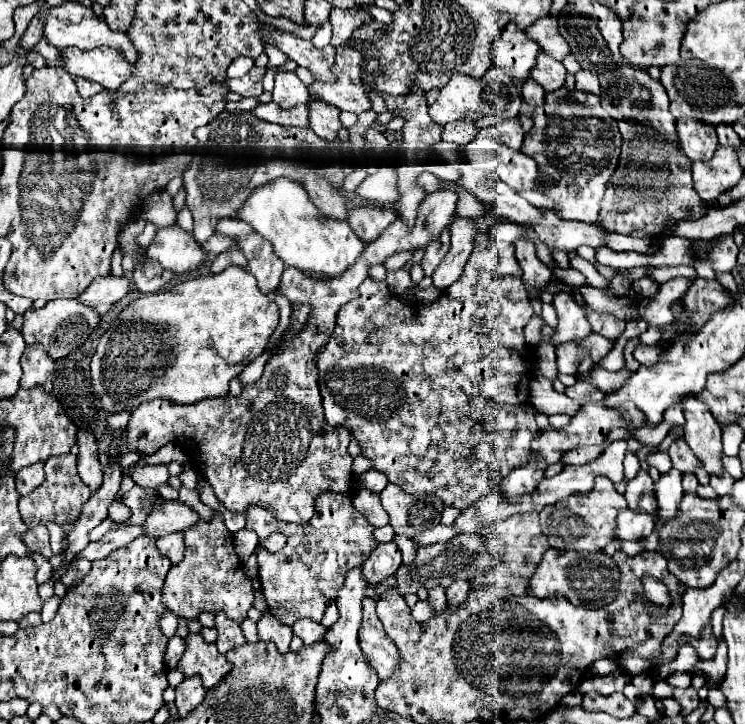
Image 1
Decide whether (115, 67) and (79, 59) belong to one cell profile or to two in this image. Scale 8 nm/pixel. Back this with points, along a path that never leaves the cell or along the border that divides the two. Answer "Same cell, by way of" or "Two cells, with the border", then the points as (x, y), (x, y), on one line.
Same cell, by way of (97, 67)

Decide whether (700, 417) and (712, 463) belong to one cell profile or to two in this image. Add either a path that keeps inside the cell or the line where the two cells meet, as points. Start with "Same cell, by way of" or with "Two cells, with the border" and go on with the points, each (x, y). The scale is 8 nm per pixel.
Same cell, by way of (705, 440)

